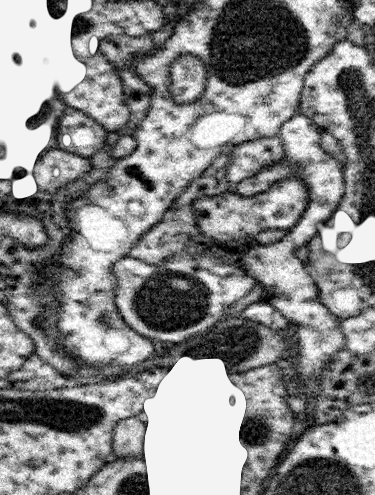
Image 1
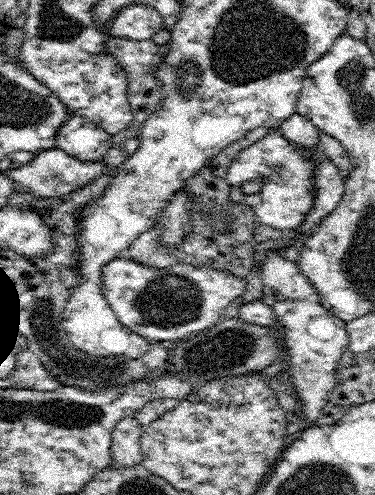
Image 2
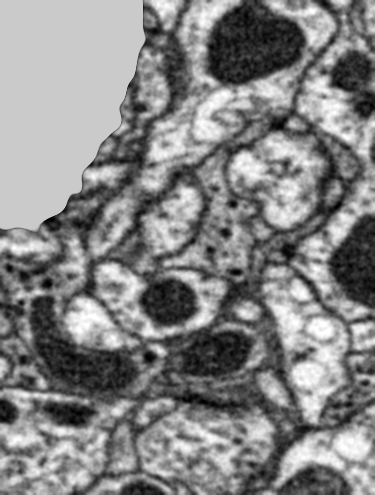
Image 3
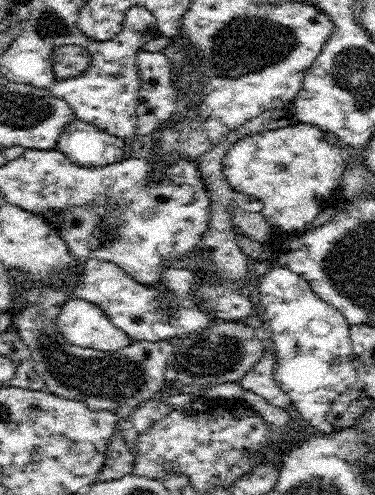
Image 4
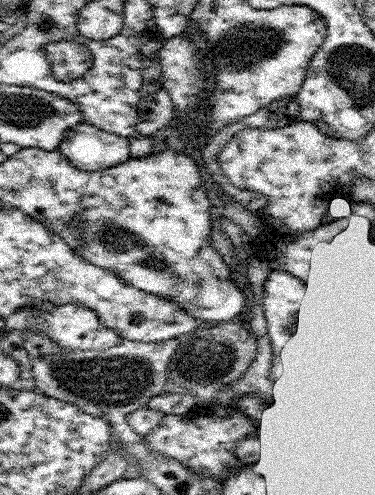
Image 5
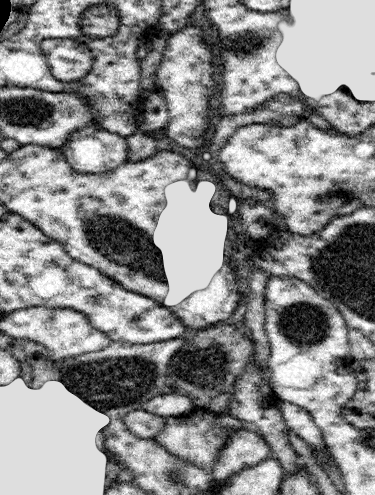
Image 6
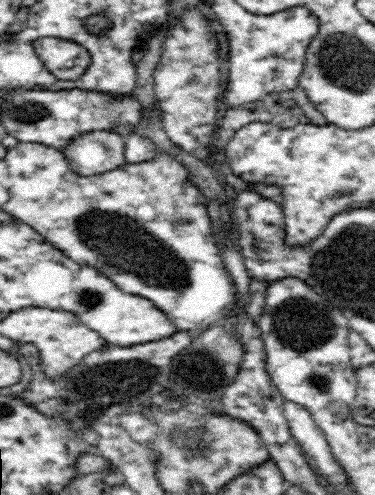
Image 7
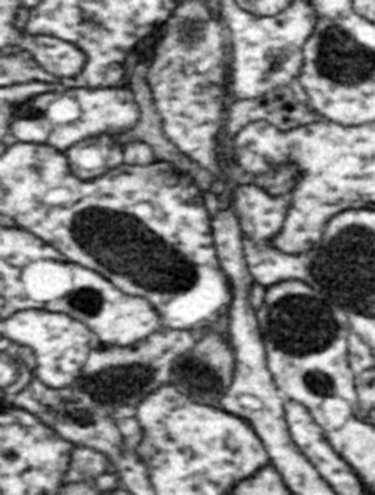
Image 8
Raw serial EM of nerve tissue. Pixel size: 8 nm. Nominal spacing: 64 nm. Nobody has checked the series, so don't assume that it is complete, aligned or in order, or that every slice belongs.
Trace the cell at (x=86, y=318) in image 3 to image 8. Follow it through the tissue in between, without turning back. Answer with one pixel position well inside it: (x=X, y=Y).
(x=61, y=344)

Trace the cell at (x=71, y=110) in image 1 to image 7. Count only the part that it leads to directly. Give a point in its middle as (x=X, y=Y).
(x=95, y=153)

